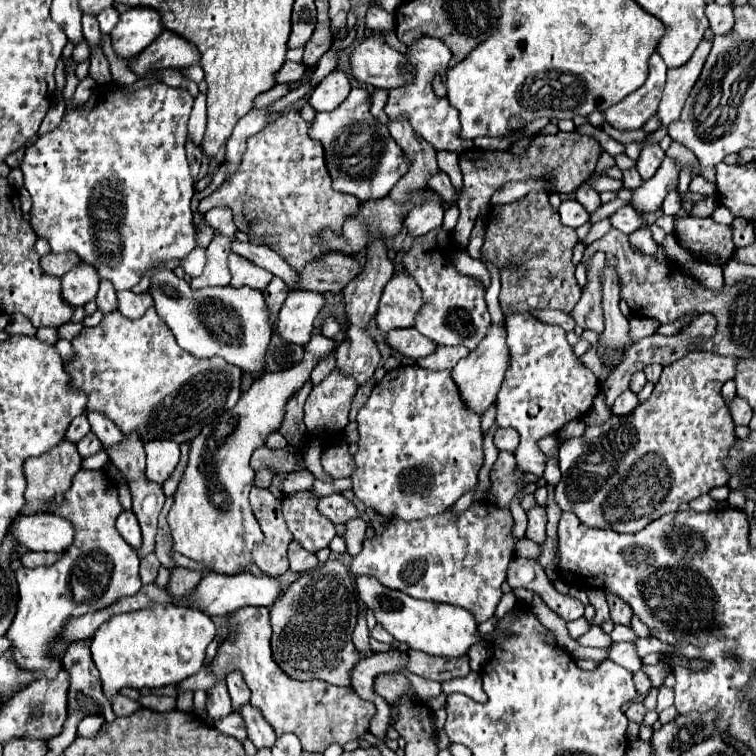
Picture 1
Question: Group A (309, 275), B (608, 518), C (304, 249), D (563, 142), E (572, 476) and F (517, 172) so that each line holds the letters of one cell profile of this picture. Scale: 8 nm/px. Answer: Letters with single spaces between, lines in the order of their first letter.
A
B E
C
D F

